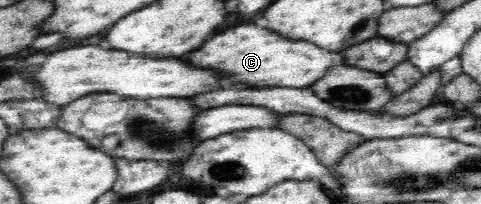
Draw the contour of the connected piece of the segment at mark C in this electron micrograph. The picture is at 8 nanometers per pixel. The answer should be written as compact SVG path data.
M236 25L224 33L208 39L198 51L190 55L190 65L202 69L216 69L226 79L248 87L302 87L310 88L314 81L326 75L332 65L344 64L342 53L324 53L306 41L290 41L286 37L272 37L268 29L252 25Z

